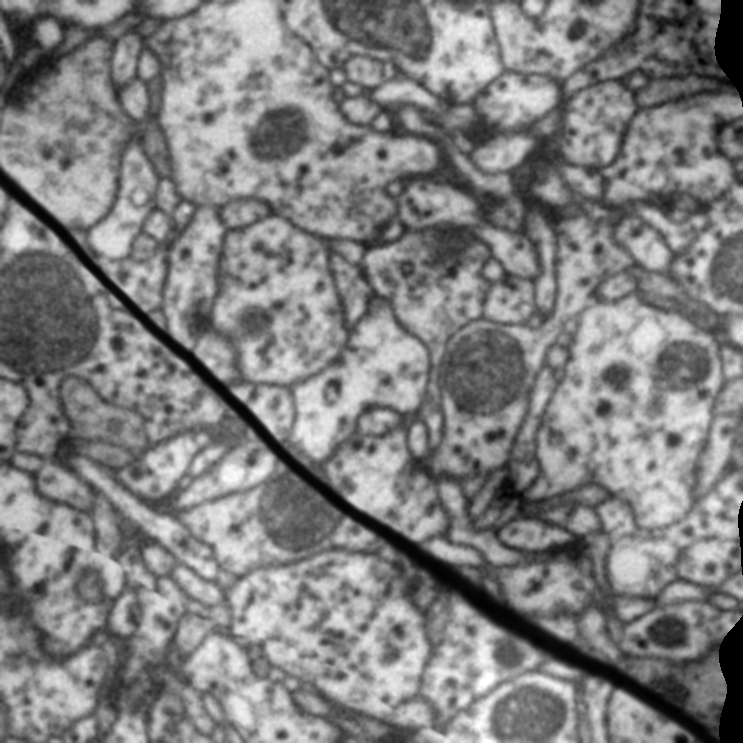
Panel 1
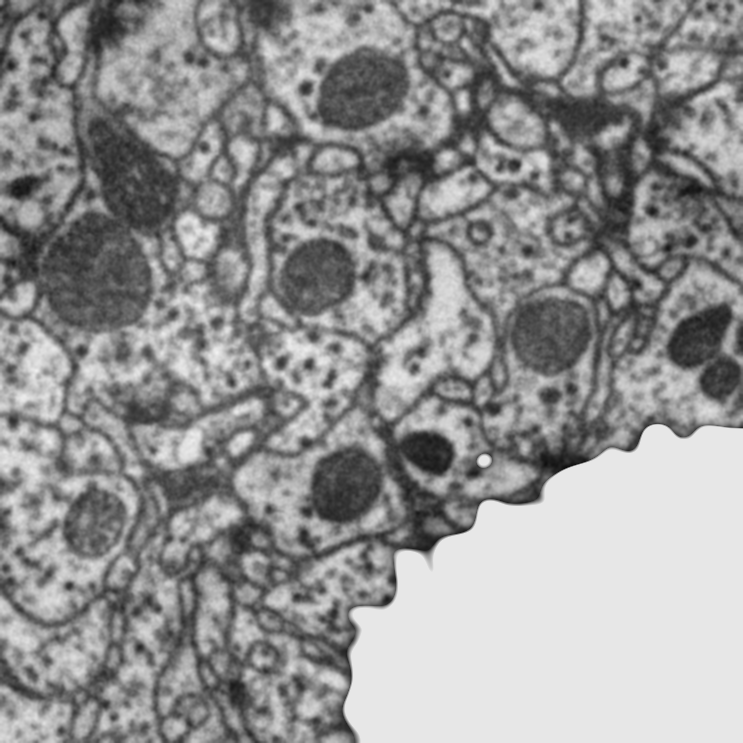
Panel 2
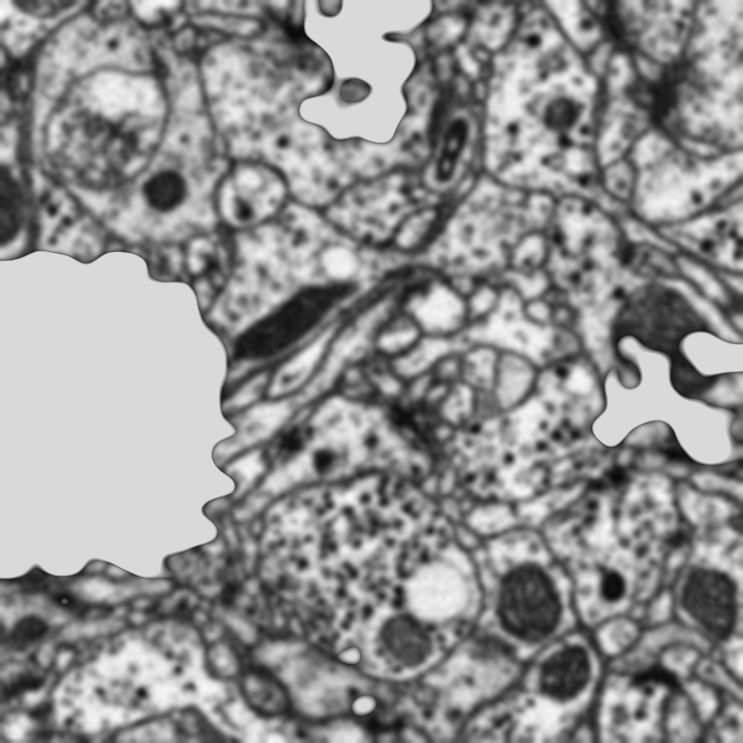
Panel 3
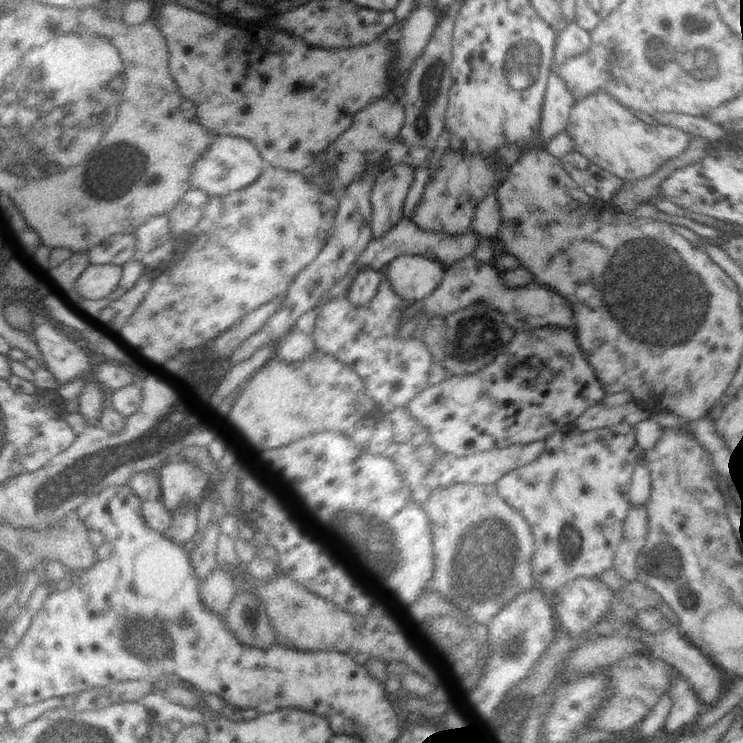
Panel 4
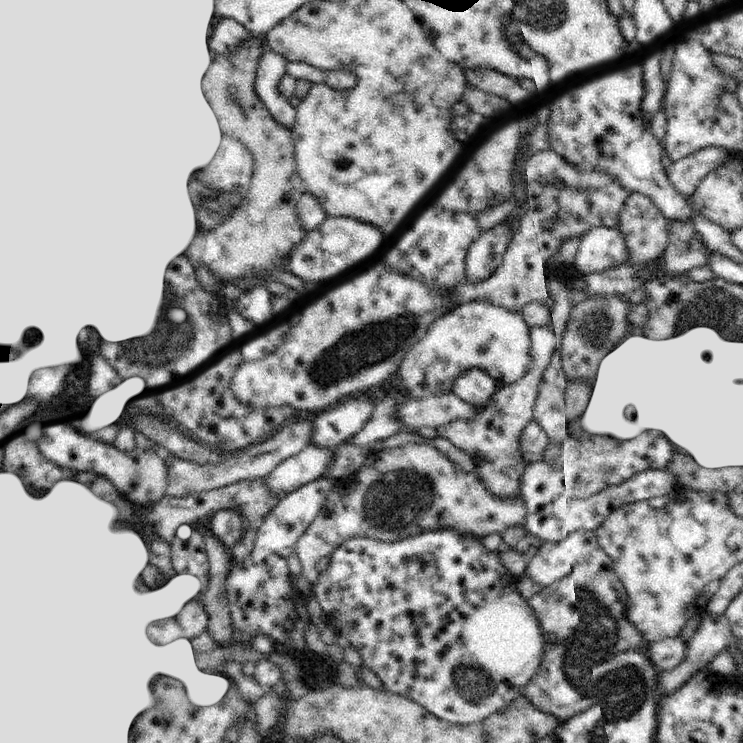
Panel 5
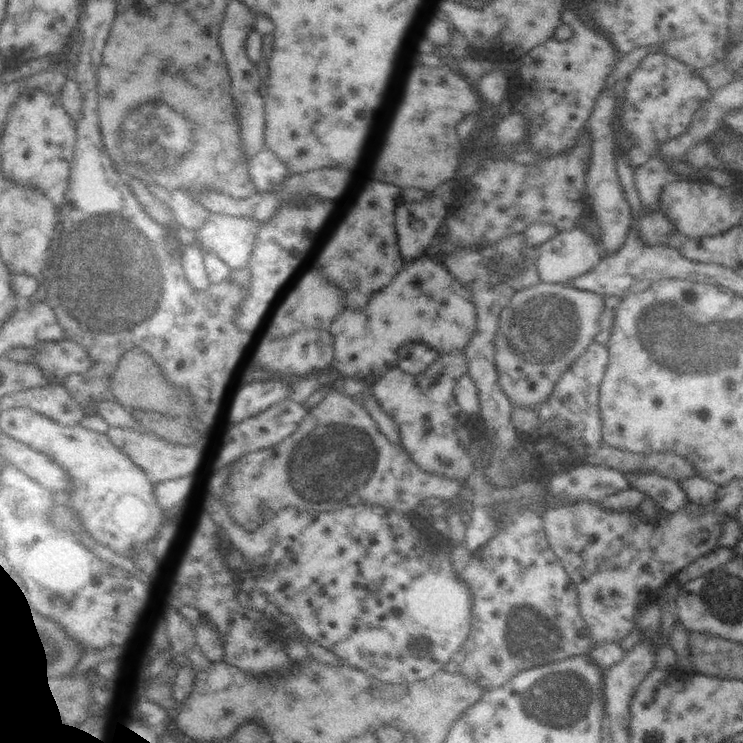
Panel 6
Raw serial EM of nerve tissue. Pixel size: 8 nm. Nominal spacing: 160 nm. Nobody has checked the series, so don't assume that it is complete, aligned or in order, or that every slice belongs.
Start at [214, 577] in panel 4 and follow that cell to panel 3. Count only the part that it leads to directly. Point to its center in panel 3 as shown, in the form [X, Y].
[224, 661]

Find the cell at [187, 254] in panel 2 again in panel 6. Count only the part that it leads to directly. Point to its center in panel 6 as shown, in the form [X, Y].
[231, 238]

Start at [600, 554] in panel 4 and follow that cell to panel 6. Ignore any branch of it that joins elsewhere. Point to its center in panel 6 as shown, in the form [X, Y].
[613, 560]

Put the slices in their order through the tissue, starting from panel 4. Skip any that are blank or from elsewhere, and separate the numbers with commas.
4, 3, 5, 6, 1, 2

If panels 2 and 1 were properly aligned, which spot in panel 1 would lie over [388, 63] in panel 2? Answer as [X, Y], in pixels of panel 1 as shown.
[307, 107]

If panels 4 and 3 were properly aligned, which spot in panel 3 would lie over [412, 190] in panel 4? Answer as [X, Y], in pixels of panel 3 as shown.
[441, 227]

